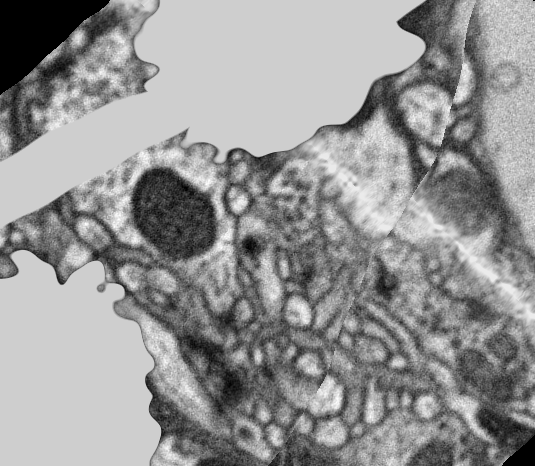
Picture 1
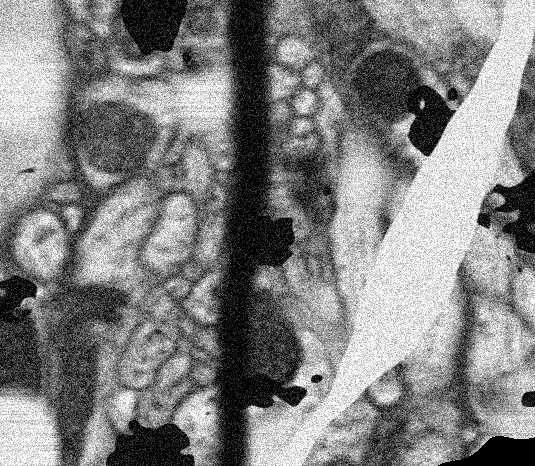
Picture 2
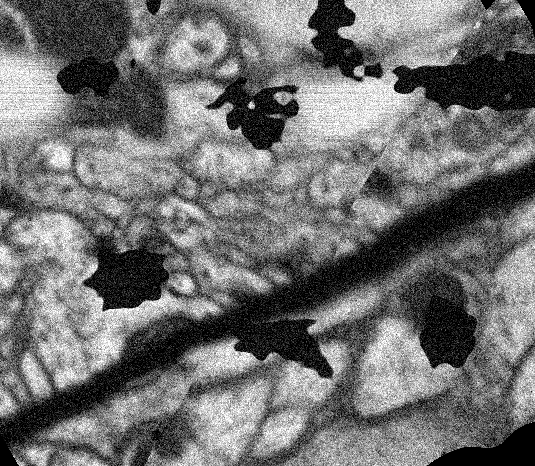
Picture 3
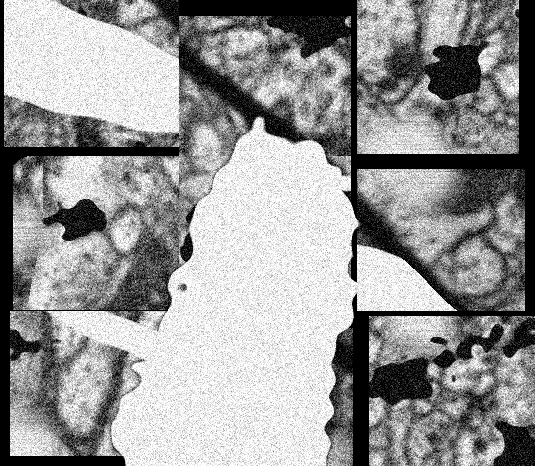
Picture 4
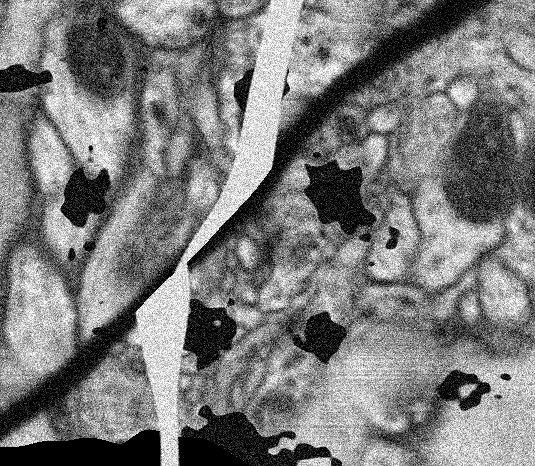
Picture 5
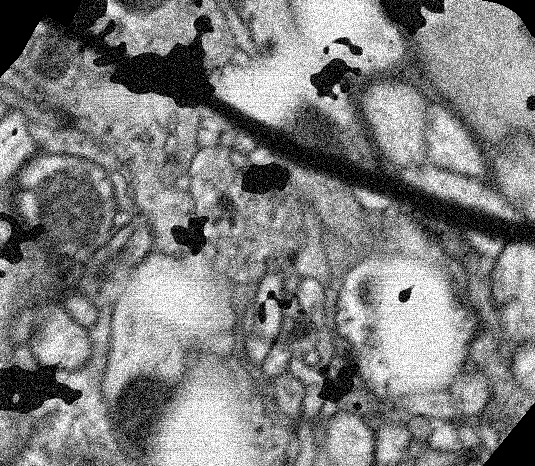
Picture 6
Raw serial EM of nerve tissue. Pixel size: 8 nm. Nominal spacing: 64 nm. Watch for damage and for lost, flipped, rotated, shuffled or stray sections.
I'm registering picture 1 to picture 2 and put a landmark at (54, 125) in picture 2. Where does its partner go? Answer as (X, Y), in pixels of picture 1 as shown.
(507, 184)

